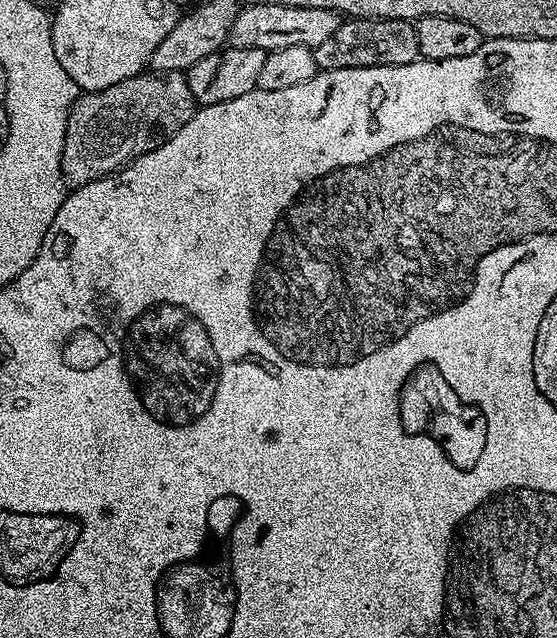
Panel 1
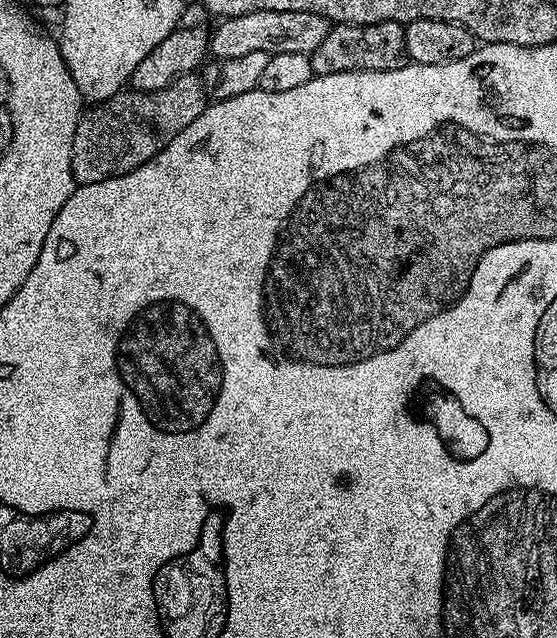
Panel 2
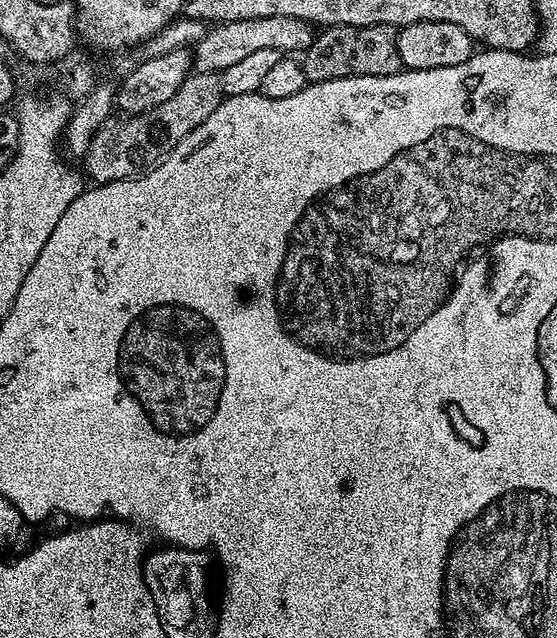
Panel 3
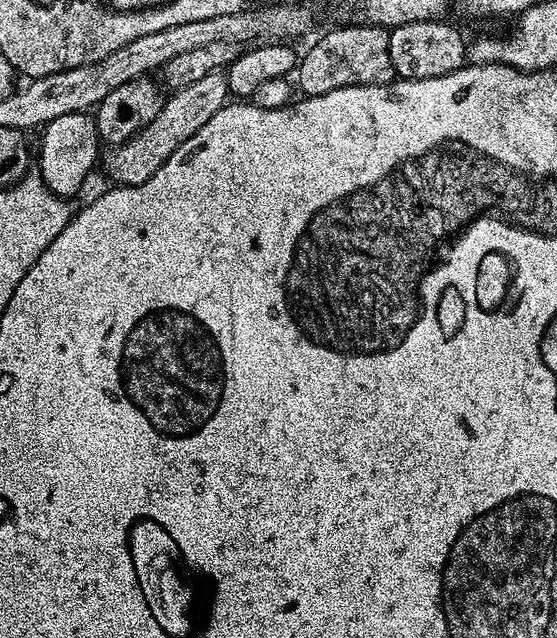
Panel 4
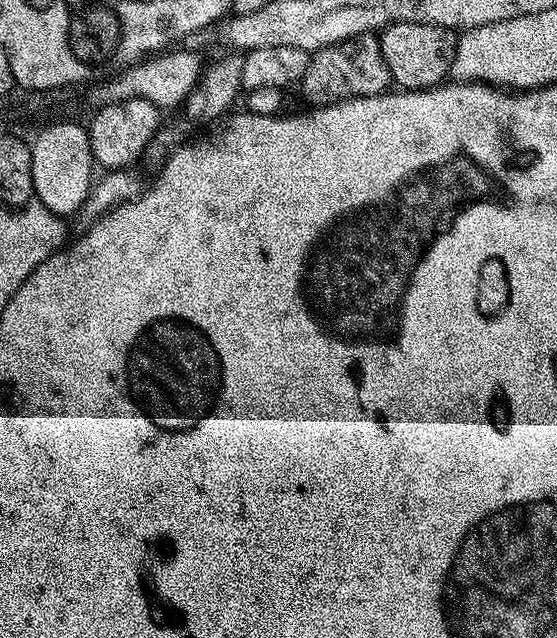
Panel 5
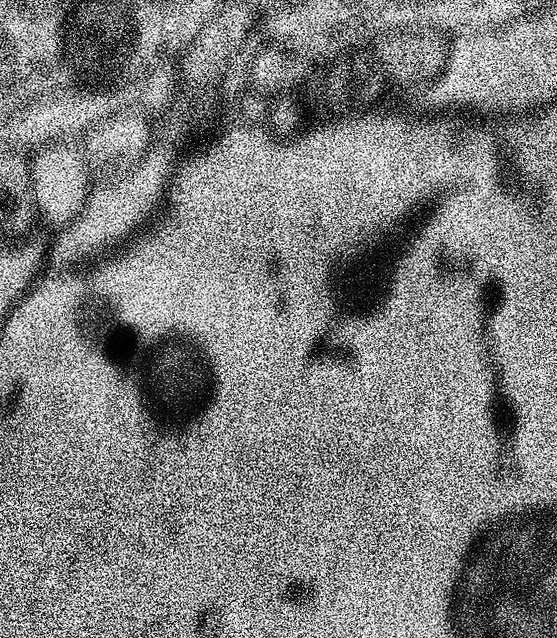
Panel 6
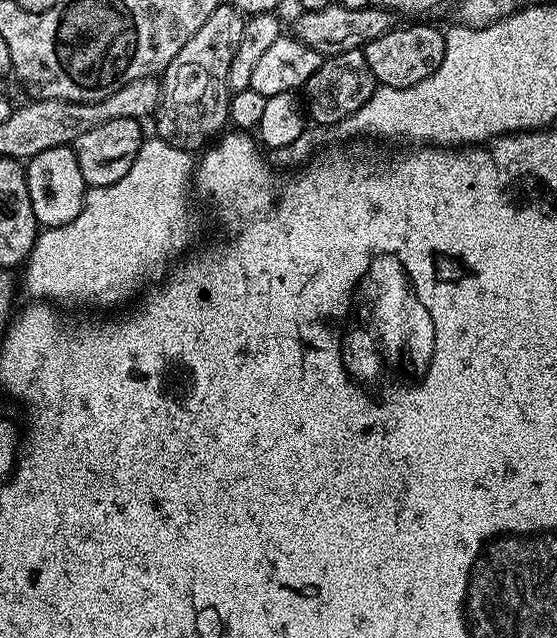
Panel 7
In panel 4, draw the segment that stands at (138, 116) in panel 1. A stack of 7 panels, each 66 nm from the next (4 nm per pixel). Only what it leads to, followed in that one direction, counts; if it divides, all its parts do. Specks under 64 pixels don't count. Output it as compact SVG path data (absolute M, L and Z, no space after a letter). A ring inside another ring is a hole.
M223 71L206 74L206 78L175 89L171 95L165 99L162 110L158 110L158 118L154 118L150 126L131 136L125 144L115 145L109 151L112 153L103 157L102 168L104 164L113 185L145 184L164 165L166 158L186 142L186 138L198 134L198 130L202 130L202 126L206 126L206 122L210 122L210 118L229 103L228 78Z

